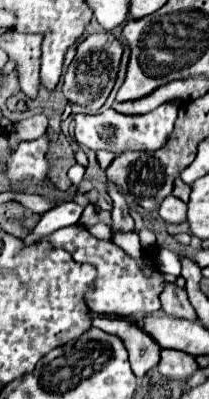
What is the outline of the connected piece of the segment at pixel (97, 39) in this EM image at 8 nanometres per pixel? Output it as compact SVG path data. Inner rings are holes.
M112 33L88 35L78 45L72 63L68 65L68 69L64 73L64 85L62 85L64 97L70 103L76 103L88 111L98 111L106 103L106 99L112 91L112 85L114 85L116 73L118 73L118 65L120 65L120 57L122 57L122 45Z

